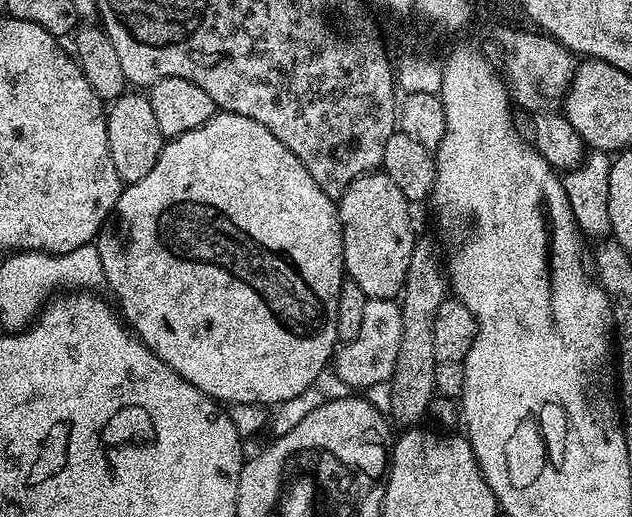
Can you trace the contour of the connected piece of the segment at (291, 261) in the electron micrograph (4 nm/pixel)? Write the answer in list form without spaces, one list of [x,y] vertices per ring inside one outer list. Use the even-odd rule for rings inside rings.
[[[220,111],[212,115],[210,121],[198,125],[198,129],[190,129],[190,133],[167,140],[162,153],[158,153],[158,161],[154,161],[154,169],[150,169],[142,181],[129,183],[121,190],[116,208],[94,244],[101,255],[106,287],[116,294],[115,302],[132,330],[159,359],[166,361],[166,365],[178,373],[178,377],[190,381],[190,385],[221,405],[256,403],[267,408],[268,403],[288,403],[306,394],[333,358],[338,343],[338,295],[346,281],[344,226],[340,223],[337,204],[329,195],[322,193],[322,189],[318,189],[306,165],[302,165],[290,149],[286,149],[286,145],[282,145],[282,141],[278,141],[266,125],[258,125],[258,121],[250,121],[250,117]]]

